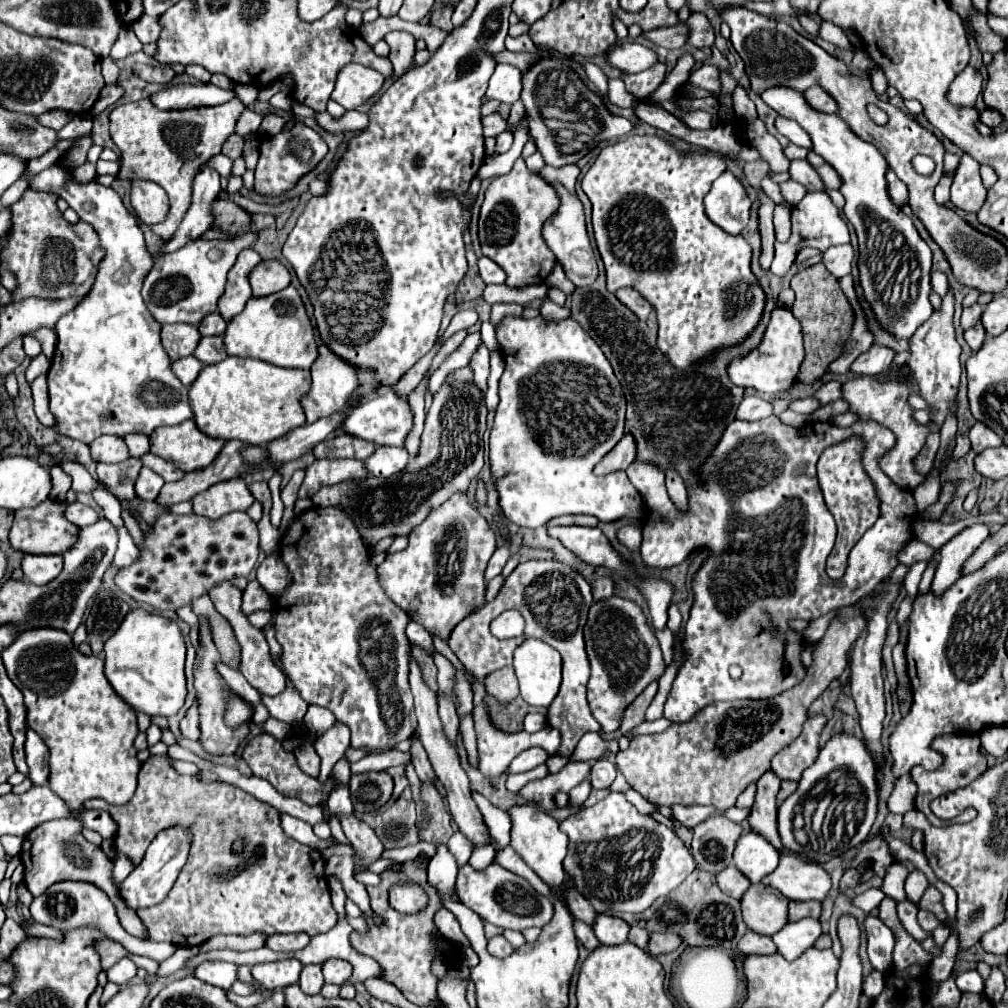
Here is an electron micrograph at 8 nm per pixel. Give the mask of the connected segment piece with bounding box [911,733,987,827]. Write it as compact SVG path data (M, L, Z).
M951 733L951 735L943 735L943 737L937 737L933 739L931 747L939 753L945 755L945 763L941 765L941 771L921 771L921 767L913 767L911 769L911 777L913 781L917 783L917 797L915 797L915 809L923 811L927 815L927 819L933 823L936 827L942 827L947 824L946 821L939 819L933 815L933 811L929 809L929 803L943 795L943 793L949 793L949 791L955 791L959 787L965 787L969 785L971 781L975 781L981 773L985 773L987 769L987 759L985 755L981 753L981 739L979 739L979 733Z

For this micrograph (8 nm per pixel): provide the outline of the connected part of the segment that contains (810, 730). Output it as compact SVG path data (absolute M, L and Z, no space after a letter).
M823 713L807 717L801 735L789 743L787 749L781 749L781 753L773 755L771 769L779 779L799 781L801 773L813 765L819 755L819 735L825 729L825 723L827 717Z

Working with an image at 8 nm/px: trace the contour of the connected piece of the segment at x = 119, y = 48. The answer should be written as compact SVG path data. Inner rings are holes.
M123 27L121 33L119 33L119 39L115 41L113 49L111 49L111 59L117 61L117 59L125 59L127 55L133 55L137 51L141 51L141 41L135 37L135 33L131 31L131 27Z

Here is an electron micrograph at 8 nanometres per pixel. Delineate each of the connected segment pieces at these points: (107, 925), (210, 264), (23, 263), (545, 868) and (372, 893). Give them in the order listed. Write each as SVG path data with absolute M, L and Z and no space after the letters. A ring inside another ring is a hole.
M61 881L61 883L51 885L43 895L39 895L39 897L33 899L29 911L31 911L31 919L33 919L35 923L49 925L49 927L55 927L55 929L61 929L61 931L73 931L73 929L79 929L79 927L97 929L97 931L101 931L105 937L121 943L129 953L151 957L151 959L155 959L157 963L161 963L161 961L165 961L167 957L171 957L171 955L175 953L175 949L177 949L177 947L171 945L171 943L141 941L141 939L131 937L129 933L125 933L125 929L123 929L121 923L119 923L119 917L117 917L117 911L115 911L113 901L107 897L105 891L101 891L97 885L87 883L87 881Z
M245 235L235 241L215 239L215 241L189 241L189 245L177 249L177 253L167 253L155 259L153 269L143 283L143 301L157 323L189 323L199 325L199 321L217 309L217 299L223 293L227 271L233 267L241 249L253 245L255 235Z
M25 189L21 199L9 205L11 229L9 245L1 251L1 269L9 269L17 277L17 285L11 291L11 303L21 301L21 297L49 297L49 301L83 297L93 285L99 259L103 257L97 233L83 221L69 225L57 209L57 200L56 194Z
M513 805L507 809L511 817L511 847L523 857L523 861L551 887L559 887L565 881L563 859L567 855L567 837L559 829L559 823L545 811L533 805Z
M415 861L411 863L405 863L403 865L403 873L393 873L393 871L385 871L381 875L381 885L377 887L369 887L369 899L371 899L371 907L375 913L383 915L385 917L385 925L383 927L375 927L373 921L369 917L367 923L369 923L369 933L367 935L359 935L359 933L351 933L351 945L353 949L357 949L359 953L363 955L369 955L373 957L381 969L383 969L383 979L391 981L393 985L399 987L399 991L415 1005L431 1005L435 999L437 999L437 979L431 975L431 959L433 959L433 953L431 953L431 939L429 935L435 929L433 925L433 915L435 911L441 907L441 901L439 901L439 895L437 891L427 883L427 873L423 869L419 869L415 865ZM403 879L407 881L417 881L417 885L421 885L429 897L429 905L425 909L421 909L421 913L399 913L397 909L391 907L389 903L389 889L397 883L401 883Z

